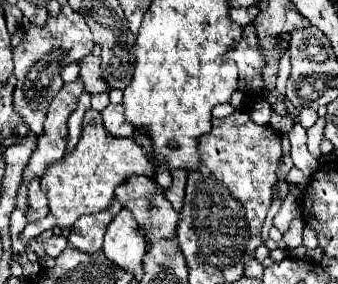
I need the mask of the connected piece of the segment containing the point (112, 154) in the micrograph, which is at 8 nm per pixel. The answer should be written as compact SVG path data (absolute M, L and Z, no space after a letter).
M88 108L82 120L82 138L74 152L54 162L42 176L40 186L48 198L50 214L56 216L58 226L72 228L74 222L84 214L96 214L110 206L116 186L132 176L156 178L154 166L148 162L146 154L130 138L112 138L104 126L100 112Z

